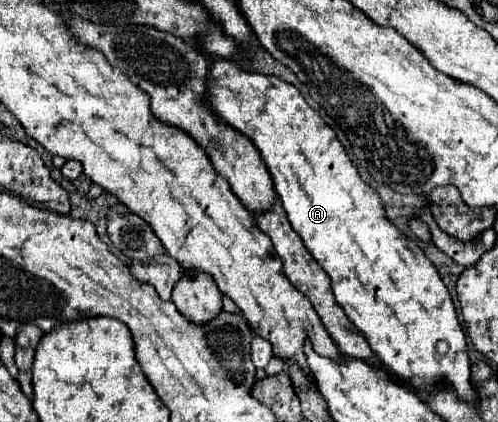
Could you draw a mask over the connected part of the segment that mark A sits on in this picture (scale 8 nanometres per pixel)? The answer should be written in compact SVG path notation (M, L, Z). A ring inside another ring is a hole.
M216 60L206 74L206 92L202 104L206 104L212 114L216 114L218 122L232 126L250 138L252 144L260 150L262 160L272 174L274 188L282 200L282 208L288 214L292 230L302 238L306 250L330 276L336 300L350 316L354 326L366 336L370 348L382 360L382 364L418 388L434 390L434 386L440 382L450 382L458 398L466 398L466 402L478 402L478 394L470 386L470 358L466 336L458 324L454 304L442 278L438 276L434 264L424 256L424 252L386 218L378 192L360 178L334 130L318 116L318 112L306 104L302 94L292 84L282 82L276 76L246 72L230 60ZM438 340L446 340L450 346L444 356L440 356L434 348Z

